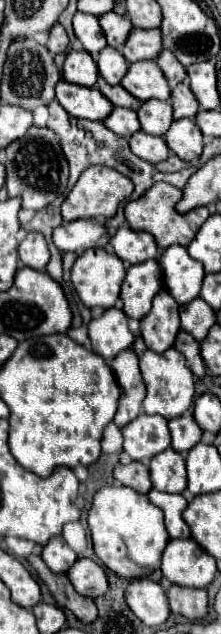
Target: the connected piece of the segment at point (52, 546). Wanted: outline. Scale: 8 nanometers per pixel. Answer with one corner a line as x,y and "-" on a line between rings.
57,536
57,538
51,538
45,546
43,546
43,554
41,558
45,560
45,564
53,570
53,572
59,572
59,574
65,574
77,560
77,554
69,548
69,544

